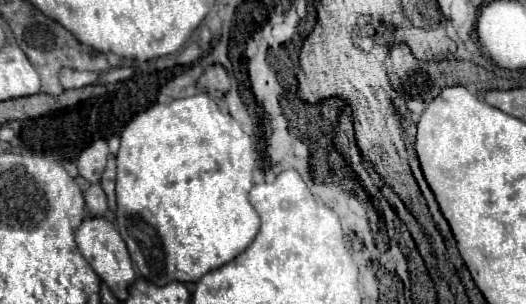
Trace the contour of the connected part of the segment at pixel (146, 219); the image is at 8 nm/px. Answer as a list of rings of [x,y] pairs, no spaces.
[[[200,92],[196,96],[188,96],[188,98],[180,98],[180,100],[172,100],[170,104],[154,104],[152,108],[144,110],[142,114],[138,114],[134,120],[130,120],[126,124],[126,128],[122,130],[122,138],[120,138],[120,152],[116,156],[118,162],[118,178],[116,178],[116,224],[118,224],[118,232],[124,238],[130,258],[134,262],[136,274],[142,276],[144,280],[148,280],[154,286],[166,286],[170,282],[198,282],[206,272],[220,268],[222,264],[234,260],[240,252],[244,252],[250,242],[256,238],[258,230],[260,230],[260,218],[256,214],[256,210],[252,208],[252,204],[248,202],[248,192],[252,188],[252,170],[256,164],[258,152],[256,146],[252,142],[252,138],[248,134],[242,132],[240,122],[236,122],[228,112],[220,110],[216,106],[216,102]]]

